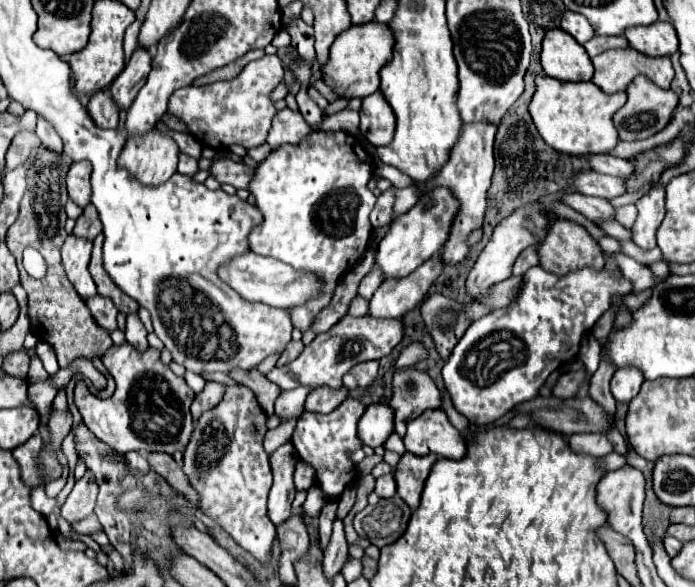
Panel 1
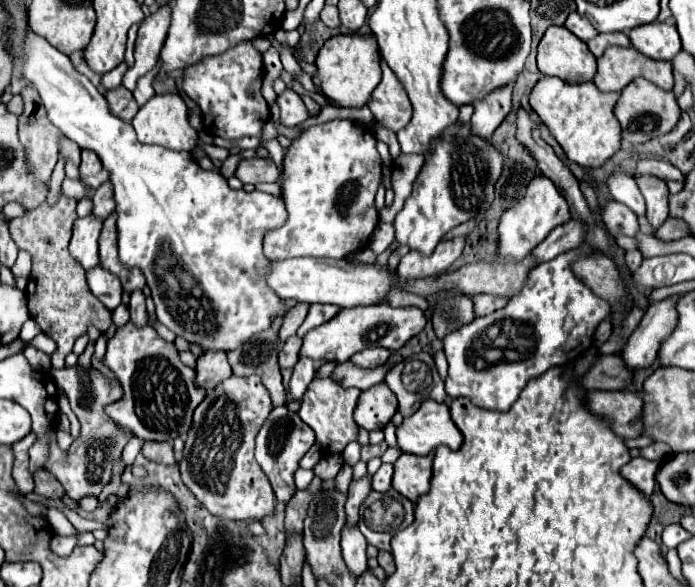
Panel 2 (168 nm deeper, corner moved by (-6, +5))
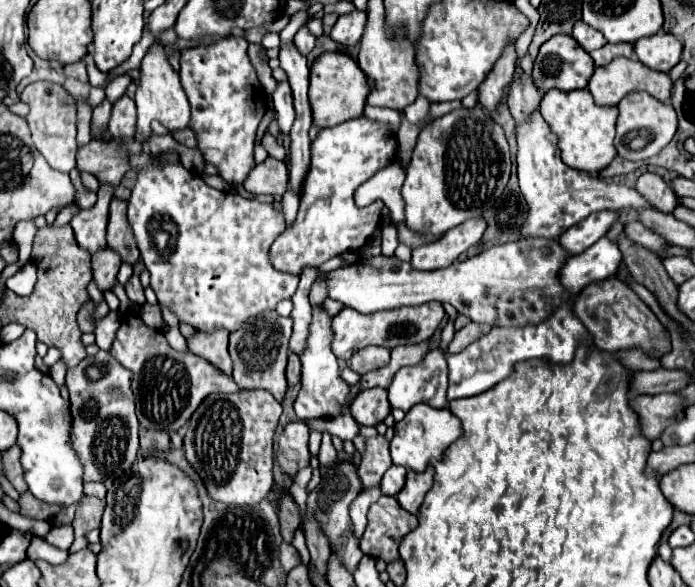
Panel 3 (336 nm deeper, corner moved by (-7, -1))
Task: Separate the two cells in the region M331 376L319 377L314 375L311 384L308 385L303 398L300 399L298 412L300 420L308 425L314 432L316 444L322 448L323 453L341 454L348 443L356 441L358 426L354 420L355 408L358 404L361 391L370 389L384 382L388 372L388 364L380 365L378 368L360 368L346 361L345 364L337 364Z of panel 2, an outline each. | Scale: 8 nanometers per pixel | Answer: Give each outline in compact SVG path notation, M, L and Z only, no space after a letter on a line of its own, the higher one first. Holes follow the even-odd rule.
M346 361L345 364L337 364L334 372L330 376L342 387L353 387L365 391L371 387L384 382L384 377L388 372L388 364L380 365L378 368L360 368Z
M317 374L314 375L303 398L300 399L301 408L298 415L300 420L314 432L316 444L322 448L323 453L341 454L348 443L356 441L358 426L354 420L354 412L359 395L361 395L360 389L342 387L330 376L323 379Z

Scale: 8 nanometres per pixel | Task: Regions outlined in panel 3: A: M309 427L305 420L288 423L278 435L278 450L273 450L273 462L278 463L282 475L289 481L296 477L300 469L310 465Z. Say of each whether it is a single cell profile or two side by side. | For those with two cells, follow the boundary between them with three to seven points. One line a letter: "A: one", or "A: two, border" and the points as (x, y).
A: one

